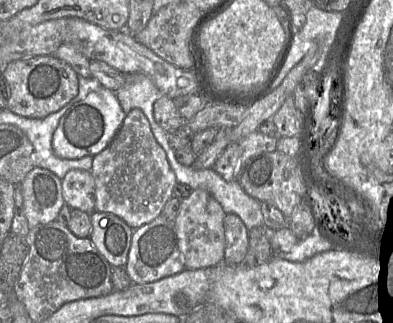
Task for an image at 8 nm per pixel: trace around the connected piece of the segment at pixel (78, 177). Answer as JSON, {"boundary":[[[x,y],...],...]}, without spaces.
{"boundary":[[[70,170],[61,182],[62,197],[71,209],[94,212],[95,181],[90,171]]]}

